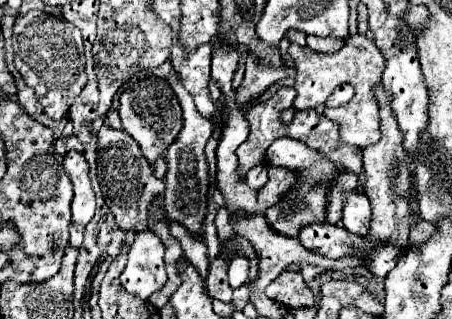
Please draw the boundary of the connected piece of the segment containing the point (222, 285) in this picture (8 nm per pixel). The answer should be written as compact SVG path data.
M218 255L212 265L210 265L210 275L206 279L208 283L208 291L212 297L224 301L224 303L230 303L232 301L232 289L228 285L228 277L226 277L226 271L228 271L228 265L226 265L226 257L224 255Z

